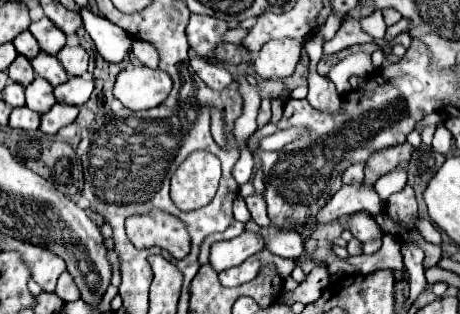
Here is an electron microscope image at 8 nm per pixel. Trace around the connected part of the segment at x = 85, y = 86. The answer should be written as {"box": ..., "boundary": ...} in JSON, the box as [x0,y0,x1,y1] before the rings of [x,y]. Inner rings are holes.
{"box":[55,76,95,106],"boundary":[[[71,76],[65,84],[59,84],[55,88],[55,98],[57,102],[81,106],[89,100],[93,88],[95,88],[95,82],[91,76]]]}

